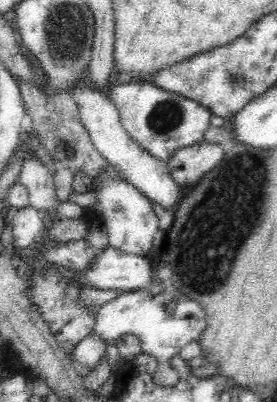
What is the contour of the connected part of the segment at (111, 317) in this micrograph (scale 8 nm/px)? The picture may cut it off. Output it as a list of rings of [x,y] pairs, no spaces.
[[[173,286],[163,294],[152,295],[149,290],[126,291],[106,302],[96,314],[94,333],[105,342],[113,343],[124,334],[133,334],[140,342],[141,352],[155,357],[160,374],[154,381],[159,386],[171,386],[178,381],[177,371],[169,366],[169,360],[179,355],[181,348],[197,341],[207,327],[206,313],[199,302],[183,298]]]

